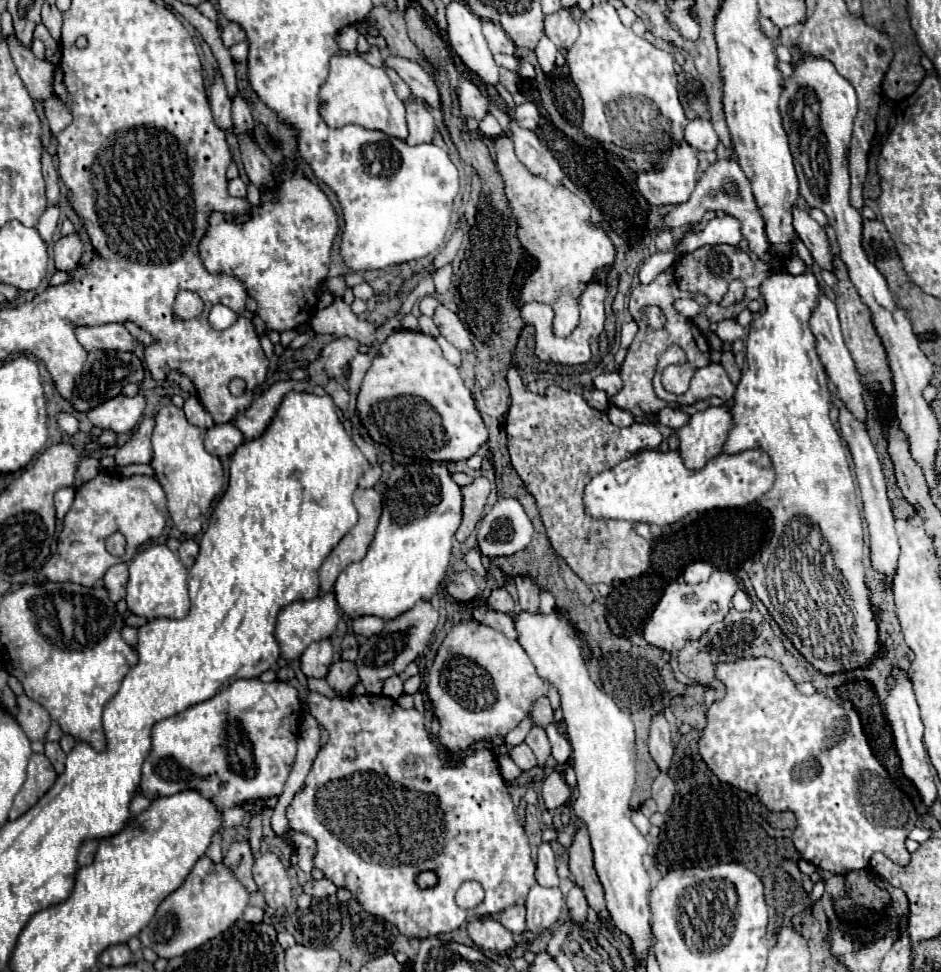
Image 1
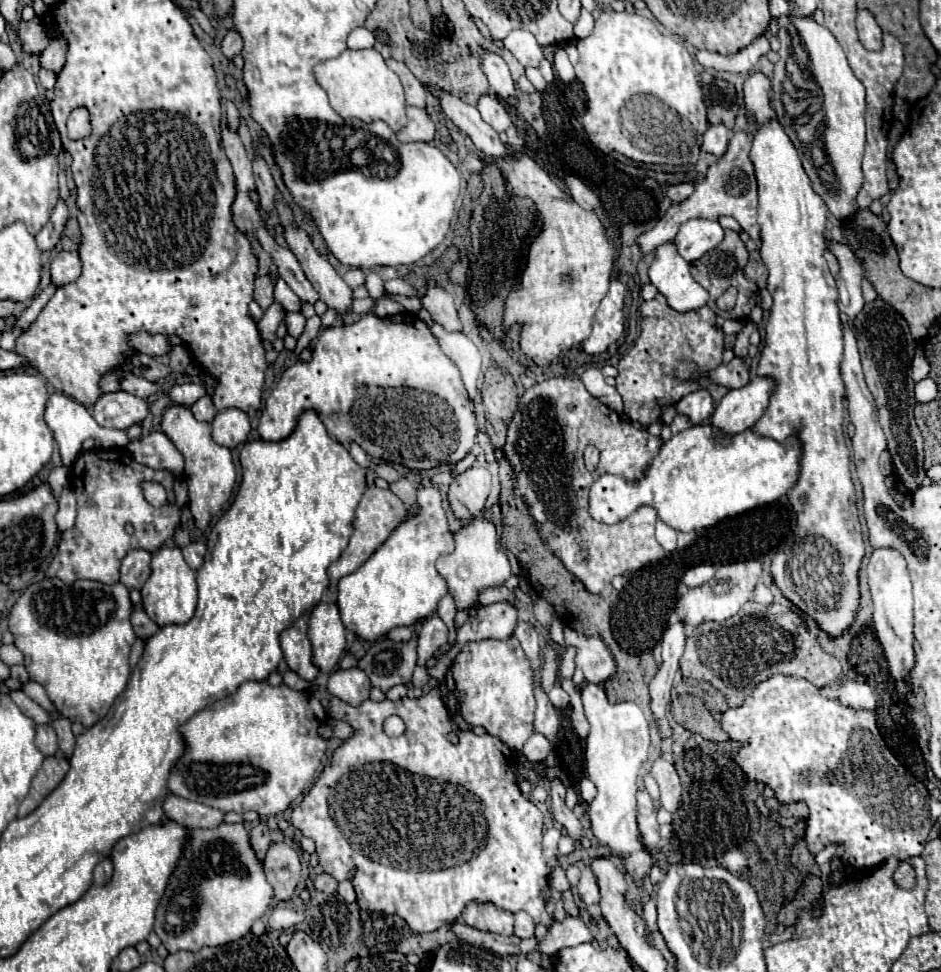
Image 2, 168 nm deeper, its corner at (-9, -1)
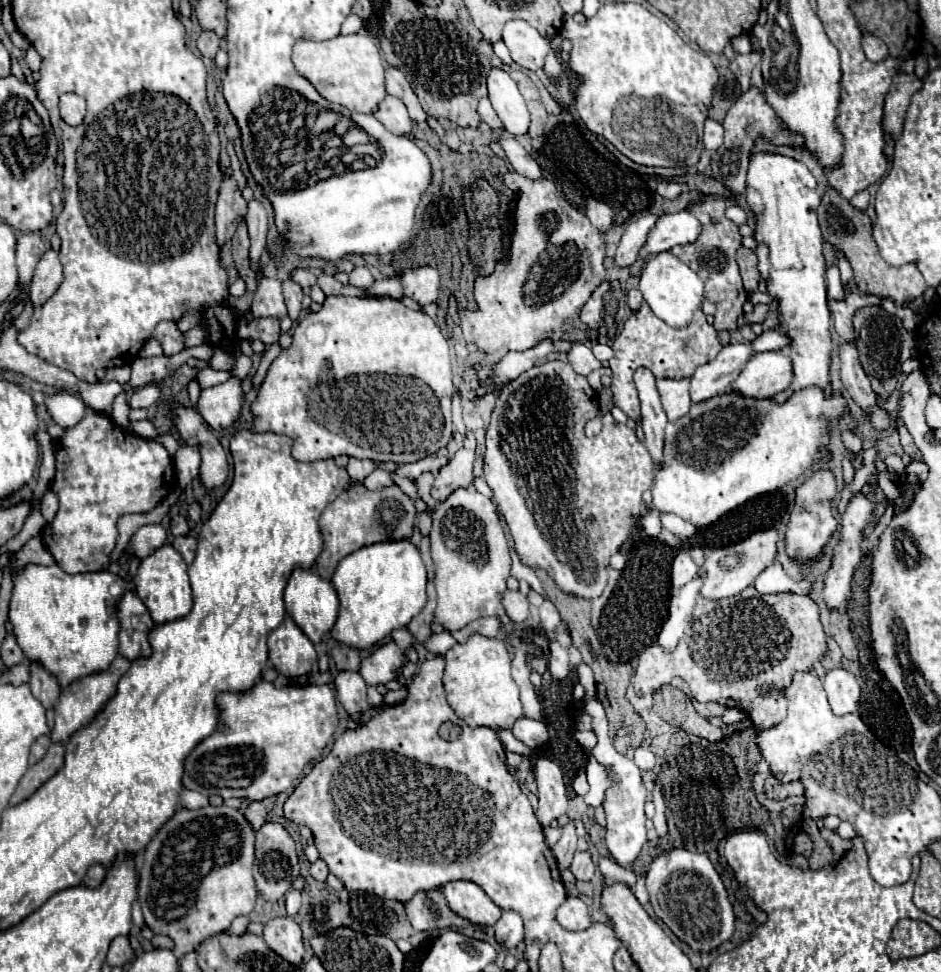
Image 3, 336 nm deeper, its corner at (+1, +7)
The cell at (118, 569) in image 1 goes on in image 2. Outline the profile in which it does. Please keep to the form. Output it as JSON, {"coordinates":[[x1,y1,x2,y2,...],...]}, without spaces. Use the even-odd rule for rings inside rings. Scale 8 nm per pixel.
{"coordinates":[[129,551,121,563,121,583,131,589,141,589,149,577,151,553,147,551]]}

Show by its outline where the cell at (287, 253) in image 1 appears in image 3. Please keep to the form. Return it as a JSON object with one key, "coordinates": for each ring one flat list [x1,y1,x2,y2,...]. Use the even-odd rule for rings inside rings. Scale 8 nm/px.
{"coordinates":[[274,317,237,319,236,336,239,339,259,339,265,345,271,345,279,339,281,330,279,319]]}

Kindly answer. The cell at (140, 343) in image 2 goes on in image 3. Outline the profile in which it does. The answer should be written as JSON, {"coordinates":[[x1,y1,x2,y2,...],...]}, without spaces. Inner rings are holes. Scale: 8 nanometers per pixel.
{"coordinates":[[161,321,161,323,157,325,157,331,153,333,153,337,163,345,165,355,179,353,179,351,185,349,183,333,177,329,175,321]]}

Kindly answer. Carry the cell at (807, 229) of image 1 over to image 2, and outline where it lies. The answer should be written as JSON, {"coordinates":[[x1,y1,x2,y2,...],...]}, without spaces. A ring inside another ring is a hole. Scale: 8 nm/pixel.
{"coordinates":[[827,239,827,249,839,261,839,273,835,277,837,289,839,289,839,311,843,315,847,315,847,319,853,321,865,303,863,295,861,295,863,267,861,267,861,263,857,263,857,259,847,243]]}

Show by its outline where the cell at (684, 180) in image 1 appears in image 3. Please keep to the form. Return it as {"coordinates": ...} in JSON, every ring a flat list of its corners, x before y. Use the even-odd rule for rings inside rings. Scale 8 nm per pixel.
{"coordinates":[[661,181,661,183,657,185,657,193,659,193,663,199,675,201,675,199,683,193,683,189,681,189,679,183,673,183,673,181]]}

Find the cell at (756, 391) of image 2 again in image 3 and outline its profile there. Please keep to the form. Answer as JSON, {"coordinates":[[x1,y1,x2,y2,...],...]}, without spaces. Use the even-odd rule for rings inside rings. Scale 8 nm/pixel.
{"coordinates":[[767,351,755,355,733,389,747,397,773,397,785,391,793,381,793,361,783,351]]}

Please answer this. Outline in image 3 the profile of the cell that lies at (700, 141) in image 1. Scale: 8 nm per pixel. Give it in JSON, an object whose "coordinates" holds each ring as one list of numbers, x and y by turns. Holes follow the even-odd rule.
{"coordinates":[[707,119,707,121,705,121,703,143,705,143,705,149,717,151,719,145,723,143,723,125,717,123,717,121,713,121,713,119]]}

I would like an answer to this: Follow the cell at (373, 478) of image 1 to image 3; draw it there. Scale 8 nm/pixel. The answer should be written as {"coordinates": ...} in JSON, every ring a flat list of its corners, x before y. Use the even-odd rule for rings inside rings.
{"coordinates":[[375,469,373,473,369,473,369,475,365,477,363,485,365,485,367,489,385,489,385,487,395,485,395,481,393,481,393,477,391,477,391,473,389,473,389,471]]}

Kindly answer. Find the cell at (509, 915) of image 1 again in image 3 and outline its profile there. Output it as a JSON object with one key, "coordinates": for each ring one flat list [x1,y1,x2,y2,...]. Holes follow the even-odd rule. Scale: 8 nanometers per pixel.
{"coordinates":[[503,911,501,919,495,923,495,939,501,947,515,947,523,941,523,921,515,911]]}

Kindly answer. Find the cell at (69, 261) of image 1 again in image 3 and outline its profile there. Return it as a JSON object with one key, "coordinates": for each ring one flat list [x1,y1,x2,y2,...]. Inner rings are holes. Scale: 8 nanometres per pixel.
{"coordinates":[[49,249,37,269,35,269,35,277,33,277,33,283,31,283,31,291,29,291,29,299,35,307,43,305,55,291,57,287,61,285,63,281,63,267,59,263,59,255,57,251]]}

